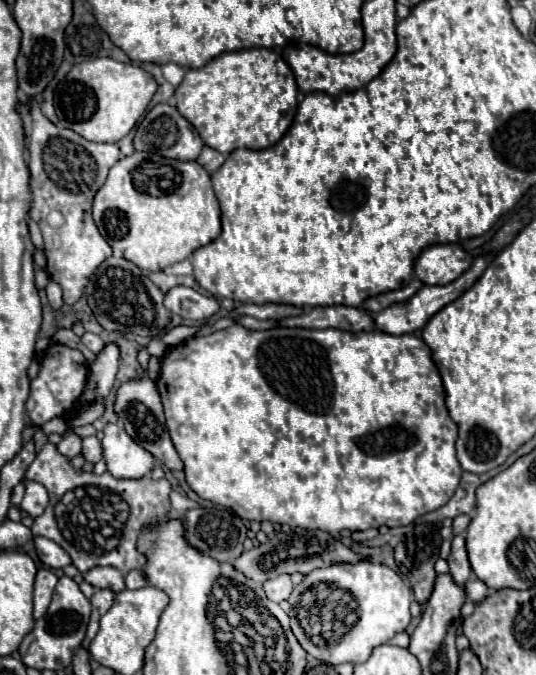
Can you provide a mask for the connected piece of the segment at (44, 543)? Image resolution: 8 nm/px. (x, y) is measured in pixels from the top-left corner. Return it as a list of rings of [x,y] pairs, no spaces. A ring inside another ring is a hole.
[[[35,537],[33,541],[35,541],[35,551],[37,551],[41,563],[45,563],[47,567],[63,569],[65,565],[71,563],[69,555],[55,541],[51,541],[47,537]]]

